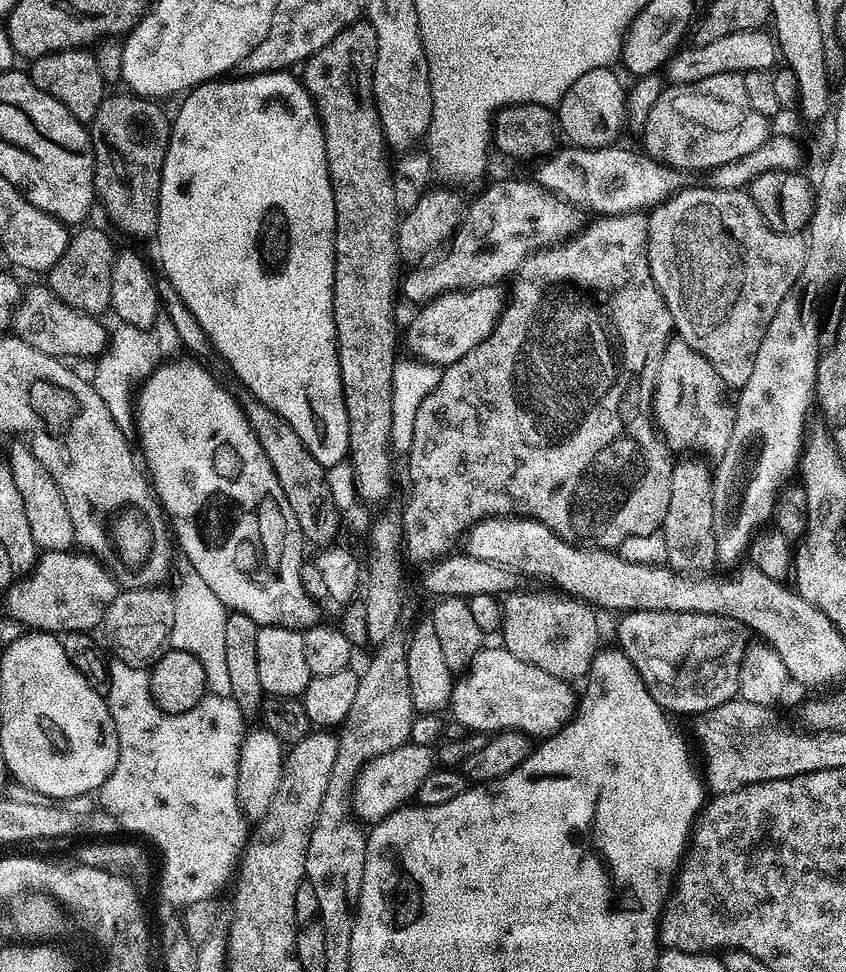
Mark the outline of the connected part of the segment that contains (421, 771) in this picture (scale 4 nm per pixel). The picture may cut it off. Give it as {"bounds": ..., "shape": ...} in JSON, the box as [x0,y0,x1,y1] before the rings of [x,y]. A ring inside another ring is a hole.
{"bounds":[350,742,434,826],"shape":[[[409,742],[386,754],[378,754],[360,769],[350,793],[350,808],[355,819],[368,826],[382,822],[389,814],[415,797],[416,791],[433,770],[434,752],[426,746]]]}

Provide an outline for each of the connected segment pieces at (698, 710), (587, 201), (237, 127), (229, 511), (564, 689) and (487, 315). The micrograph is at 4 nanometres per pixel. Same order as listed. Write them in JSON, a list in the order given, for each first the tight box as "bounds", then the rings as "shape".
[{"bounds":[619,610,750,716],"shape":[[[658,610],[626,612],[619,619],[619,647],[634,662],[654,702],[666,712],[697,716],[739,695],[740,661],[730,659],[730,648],[750,634],[737,619]]]},{"bounds":[534,146,685,216],"shape":[[[575,146],[561,147],[552,153],[539,165],[540,169],[534,173],[535,179],[546,188],[569,199],[573,204],[583,209],[593,208],[600,216],[623,216],[626,212],[644,212],[651,210],[664,200],[668,200],[674,193],[685,187],[685,173],[670,164],[659,164],[647,152],[621,146],[607,148],[577,148]]]},{"bounds":[154,70,348,470],"shape":[[[285,70],[285,71],[283,71],[283,72],[263,72],[263,73],[262,73],[262,74],[258,74],[258,75],[257,75],[257,76],[245,76],[245,75],[241,75],[241,76],[240,76],[240,77],[239,77],[239,79],[240,79],[240,80],[228,80],[228,79],[232,79],[232,78],[217,78],[217,79],[215,79],[215,80],[210,80],[210,81],[208,81],[208,83],[206,83],[206,84],[199,84],[199,85],[198,85],[198,86],[197,86],[197,88],[194,88],[194,89],[191,89],[191,91],[189,91],[189,92],[188,92],[188,93],[187,93],[187,95],[185,95],[185,96],[184,96],[184,97],[183,97],[183,99],[181,99],[181,100],[184,100],[184,99],[185,99],[185,100],[184,100],[184,101],[182,101],[182,102],[181,102],[181,104],[180,104],[180,109],[178,109],[178,110],[177,110],[177,112],[176,112],[176,116],[175,116],[175,112],[174,112],[174,119],[173,119],[173,120],[172,120],[172,121],[171,121],[171,124],[170,124],[170,131],[169,131],[169,134],[168,134],[168,149],[167,149],[167,150],[166,150],[166,158],[165,158],[165,159],[164,159],[164,169],[163,169],[163,170],[162,170],[162,182],[161,182],[161,183],[160,183],[160,213],[159,213],[159,214],[158,214],[158,226],[157,226],[157,227],[156,227],[156,235],[155,235],[155,237],[154,237],[154,243],[156,243],[156,248],[157,248],[157,250],[158,250],[158,251],[160,251],[160,264],[161,264],[161,266],[162,266],[162,267],[164,267],[164,272],[165,272],[165,274],[166,274],[166,275],[168,275],[168,276],[165,276],[165,277],[166,277],[166,280],[167,280],[167,283],[169,283],[169,284],[171,284],[171,286],[172,286],[172,288],[173,288],[173,289],[174,289],[174,290],[175,290],[175,292],[177,292],[177,294],[179,294],[179,295],[180,295],[180,297],[181,297],[181,298],[182,298],[182,302],[186,302],[186,306],[187,306],[187,307],[188,307],[188,309],[189,309],[189,310],[190,310],[190,314],[194,314],[194,318],[198,318],[198,326],[202,326],[202,330],[203,330],[203,331],[204,331],[204,333],[205,333],[205,334],[207,334],[207,335],[208,335],[208,344],[209,344],[209,345],[211,345],[211,347],[213,347],[213,346],[214,346],[214,347],[216,347],[216,352],[217,352],[217,354],[218,354],[218,355],[220,355],[220,356],[221,356],[221,358],[222,358],[222,359],[224,359],[224,360],[225,360],[225,362],[226,362],[226,363],[228,363],[228,364],[229,364],[229,366],[230,366],[230,367],[232,367],[232,372],[233,372],[233,374],[234,374],[234,375],[236,375],[236,376],[237,376],[237,378],[238,378],[238,379],[240,379],[240,380],[241,380],[241,382],[242,382],[242,383],[244,383],[244,384],[245,384],[245,386],[246,386],[246,387],[248,387],[248,388],[249,388],[249,390],[250,390],[250,391],[252,391],[252,392],[249,392],[249,393],[250,393],[250,396],[251,396],[251,399],[254,399],[254,400],[261,400],[261,401],[262,401],[262,403],[263,403],[263,404],[264,404],[264,405],[266,405],[266,407],[268,407],[268,408],[269,408],[269,409],[270,409],[270,410],[274,410],[274,414],[278,414],[278,415],[279,415],[279,416],[281,416],[281,417],[282,417],[282,418],[286,418],[286,422],[290,422],[290,426],[291,426],[291,427],[292,427],[292,429],[293,429],[293,430],[294,430],[294,434],[298,434],[298,438],[302,438],[302,442],[303,442],[303,443],[304,443],[304,445],[305,445],[305,446],[306,446],[306,450],[310,450],[310,454],[314,454],[314,458],[318,458],[318,462],[319,462],[319,463],[320,463],[320,464],[321,464],[321,466],[323,466],[323,468],[325,468],[325,470],[327,470],[327,469],[329,469],[329,468],[333,468],[333,467],[334,467],[334,466],[335,466],[335,465],[336,465],[336,464],[342,464],[342,463],[345,463],[345,460],[346,460],[346,457],[347,457],[347,456],[348,456],[348,419],[347,419],[347,418],[346,418],[346,402],[345,402],[345,401],[344,401],[344,391],[343,391],[343,390],[342,390],[342,378],[341,378],[341,377],[340,377],[340,359],[339,359],[339,358],[338,358],[338,354],[337,354],[337,353],[336,353],[336,323],[335,323],[335,322],[334,322],[334,262],[335,262],[335,261],[336,261],[336,211],[335,211],[335,210],[334,210],[334,194],[333,194],[333,193],[332,193],[332,183],[331,183],[331,182],[330,182],[330,174],[329,174],[329,173],[328,173],[328,163],[327,163],[327,162],[326,162],[326,142],[325,142],[325,141],[324,141],[324,131],[323,131],[323,130],[322,130],[322,126],[321,126],[321,125],[320,125],[320,119],[319,119],[319,118],[318,118],[318,114],[317,114],[317,113],[316,113],[316,108],[315,108],[315,107],[314,107],[314,105],[312,105],[312,98],[311,98],[311,96],[309,96],[309,95],[308,95],[308,92],[307,92],[307,90],[306,90],[306,89],[304,89],[304,86],[303,86],[303,83],[301,83],[301,81],[300,81],[300,80],[299,80],[299,79],[297,79],[297,77],[296,77],[296,80],[295,80],[295,78],[294,78],[294,77],[292,77],[292,75],[293,75],[293,73],[292,73],[292,72],[291,72],[291,71],[288,71],[288,70]]]},{"bounds":[134,359,322,630],"shape":[[[169,359],[167,362],[161,363],[149,376],[143,378],[142,383],[139,385],[138,391],[134,396],[134,432],[135,435],[140,435],[140,448],[138,444],[138,452],[142,457],[143,467],[146,469],[146,475],[152,485],[152,491],[156,493],[156,496],[160,499],[160,505],[164,509],[167,519],[170,521],[171,531],[174,533],[175,541],[178,543],[178,548],[184,551],[184,556],[189,560],[191,571],[197,572],[202,578],[202,582],[206,582],[206,586],[210,586],[210,590],[214,590],[214,594],[218,594],[218,598],[224,604],[224,607],[234,611],[234,612],[244,612],[247,616],[254,621],[258,626],[275,626],[277,628],[295,628],[297,630],[303,630],[305,628],[312,628],[316,624],[321,623],[322,616],[320,616],[321,606],[315,599],[312,598],[310,594],[306,592],[303,588],[302,578],[299,577],[300,567],[306,561],[306,555],[304,555],[304,547],[306,547],[306,541],[304,539],[304,531],[298,526],[298,518],[294,518],[294,510],[290,510],[290,502],[286,502],[286,494],[282,494],[282,486],[278,486],[278,478],[274,474],[274,470],[270,466],[268,461],[268,456],[262,450],[259,438],[256,437],[254,430],[250,422],[248,421],[248,416],[244,413],[241,401],[235,400],[206,369],[200,364],[195,364],[192,360],[172,360]]]},{"bounds":[450,646,578,738],"shape":[[[485,646],[473,658],[466,673],[455,681],[450,712],[464,728],[476,734],[515,730],[532,738],[547,738],[565,728],[578,709],[578,692],[569,681],[546,674],[522,658],[514,658],[503,646]]]},{"bounds":[408,284,506,366],"shape":[[[482,284],[476,288],[443,292],[434,300],[429,300],[424,309],[412,320],[408,328],[408,340],[422,360],[437,366],[447,366],[458,362],[478,342],[482,342],[494,330],[504,311],[506,296],[499,292],[496,284]]]}]

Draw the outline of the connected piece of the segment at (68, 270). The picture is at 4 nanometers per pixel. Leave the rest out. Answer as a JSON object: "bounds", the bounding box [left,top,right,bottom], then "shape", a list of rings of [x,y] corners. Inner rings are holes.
{"bounds":[46,226,114,317],"shape":[[[80,226],[71,233],[66,250],[58,262],[46,274],[48,289],[59,300],[66,302],[74,310],[87,312],[89,316],[99,317],[100,312],[108,312],[112,295],[110,294],[110,278],[112,277],[112,261],[114,247],[112,240],[100,228]]]}

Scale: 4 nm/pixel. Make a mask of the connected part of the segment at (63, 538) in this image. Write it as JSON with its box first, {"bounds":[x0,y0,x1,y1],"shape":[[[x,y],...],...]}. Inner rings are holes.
{"bounds":[7,442,76,552],"shape":[[[16,442],[8,452],[7,467],[12,470],[11,483],[18,486],[18,494],[22,494],[22,506],[26,506],[26,518],[30,522],[30,530],[34,534],[37,549],[45,552],[69,551],[76,544],[74,538],[74,522],[70,522],[70,513],[66,510],[66,502],[62,498],[62,490],[58,490],[55,476],[49,474],[46,466],[34,458],[31,447],[24,442]]]}

